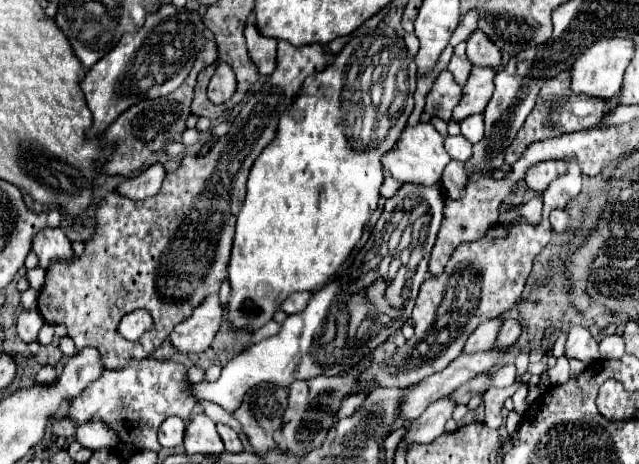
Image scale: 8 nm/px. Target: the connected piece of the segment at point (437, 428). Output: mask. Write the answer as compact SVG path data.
M451 396L439 398L437 402L429 404L427 410L417 420L413 420L413 424L407 428L403 438L407 440L407 444L433 442L435 438L439 438L445 432L445 424L453 416L455 408L457 408L457 402Z

